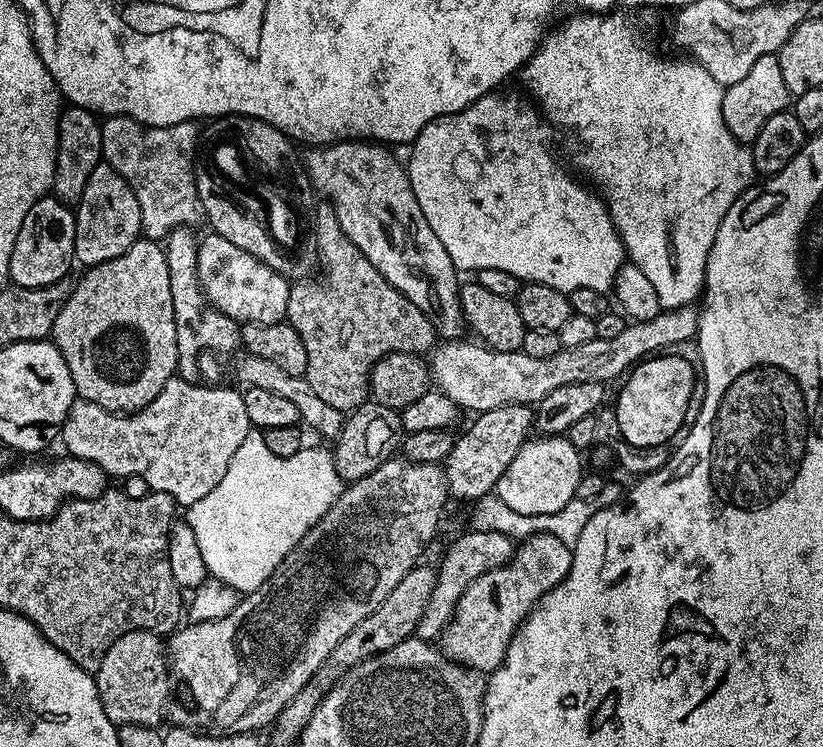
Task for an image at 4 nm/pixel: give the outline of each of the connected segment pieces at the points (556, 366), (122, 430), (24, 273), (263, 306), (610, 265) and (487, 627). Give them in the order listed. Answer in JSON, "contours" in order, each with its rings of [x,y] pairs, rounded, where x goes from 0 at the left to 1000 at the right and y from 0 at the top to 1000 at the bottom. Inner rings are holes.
{"contours":[[[[844,411],[818,412],[803,416],[802,422],[789,428],[775,428],[764,432],[756,442],[756,447],[740,452],[736,456],[722,454],[707,463],[696,466],[682,466],[679,471],[668,474],[668,479],[644,479],[638,471],[609,471],[606,477],[593,477],[598,469],[592,465],[589,471],[578,471],[569,487],[574,487],[574,525],[549,525],[549,539],[560,548],[570,546],[574,554],[594,552],[601,546],[609,546],[616,541],[640,541],[643,544],[655,542],[670,525],[678,522],[678,517],[693,517],[697,511],[740,511],[747,503],[757,505],[774,485],[801,473],[803,469],[812,469],[815,461],[826,461],[830,455],[840,456],[846,447],[848,432],[848,418]]],[[[210,506],[200,511],[194,526],[176,546],[159,554],[142,554],[95,533],[87,539],[87,548],[75,569],[75,589],[78,584],[81,609],[114,618],[136,640],[171,637],[183,657],[202,661],[215,676],[236,675],[241,667],[250,667],[250,661],[255,661],[255,656],[270,645],[270,635],[275,635],[279,613],[284,613],[289,597],[294,597],[294,590],[307,577],[304,560],[299,560],[295,529],[272,518],[232,514],[231,510]]],[[[55,260],[36,276],[36,286],[27,296],[22,319],[17,324],[17,340],[12,340],[10,368],[22,386],[50,386],[70,378],[89,361],[90,319],[92,317],[92,285],[79,269],[63,260]]],[[[261,313],[242,323],[241,361],[243,378],[256,408],[288,431],[341,432],[350,422],[351,376],[345,376],[344,363],[329,359],[309,340],[275,324]]],[[[576,135],[569,143],[574,158],[581,158],[581,171],[574,171],[569,166],[561,166],[561,153],[566,153],[566,145],[560,150],[553,150],[546,155],[538,155],[531,161],[524,161],[515,173],[507,179],[505,186],[499,189],[498,199],[501,205],[493,213],[493,226],[496,230],[498,249],[502,250],[503,262],[508,268],[509,276],[513,278],[513,286],[518,289],[524,308],[532,316],[533,323],[542,332],[548,351],[555,361],[578,367],[587,359],[615,363],[618,368],[625,368],[633,378],[645,378],[648,380],[662,380],[673,388],[687,394],[711,386],[712,388],[727,388],[728,391],[739,394],[748,384],[750,373],[753,368],[753,360],[761,352],[761,331],[756,321],[752,321],[747,312],[744,311],[744,303],[739,299],[739,290],[735,289],[733,278],[729,273],[721,268],[705,252],[700,252],[700,246],[695,246],[695,241],[690,241],[690,236],[685,236],[685,230],[680,230],[680,225],[676,225],[676,220],[671,220],[671,214],[666,214],[666,203],[661,203],[661,198],[656,198],[656,177],[651,177],[651,166],[593,166],[593,158],[586,158],[586,142],[581,142],[581,135]],[[595,217],[595,257],[586,254],[591,252],[593,244],[593,220]]],[[[649,716],[631,730],[618,755],[587,766],[570,778],[555,802],[547,838],[550,880],[581,900],[601,900],[616,880],[621,855],[632,835],[661,797],[684,780],[695,755],[695,734],[691,730],[673,716]]]]}

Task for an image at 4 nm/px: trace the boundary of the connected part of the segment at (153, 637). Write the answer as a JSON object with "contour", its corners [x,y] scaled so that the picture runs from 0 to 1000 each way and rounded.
{"contour":[[[179,843],[147,846],[134,870],[129,870],[114,909],[124,950],[129,950],[129,961],[134,961],[136,969],[183,975],[198,971],[210,912],[207,909],[207,884],[202,877],[202,862],[194,857],[198,855],[191,847]]]}

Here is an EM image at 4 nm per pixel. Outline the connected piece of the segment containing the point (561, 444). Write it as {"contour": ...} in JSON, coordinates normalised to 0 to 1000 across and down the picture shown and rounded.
{"contour":[[[666,581],[659,585],[655,585],[656,589],[651,590],[650,586],[640,590],[634,600],[632,600],[631,606],[625,610],[623,618],[615,631],[611,632],[610,640],[606,641],[606,645],[603,647],[600,659],[604,664],[604,668],[608,668],[610,673],[620,679],[620,683],[626,683],[632,688],[639,688],[640,691],[657,691],[661,687],[673,687],[677,683],[683,681],[683,679],[690,676],[695,668],[699,668],[702,648],[706,644],[706,640],[710,633],[710,624],[707,624],[707,610],[706,604],[700,600],[687,582],[683,581]]]}

